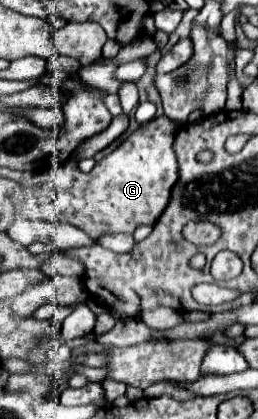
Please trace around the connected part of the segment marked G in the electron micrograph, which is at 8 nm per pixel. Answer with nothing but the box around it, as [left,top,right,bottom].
[21,115,177,239]

